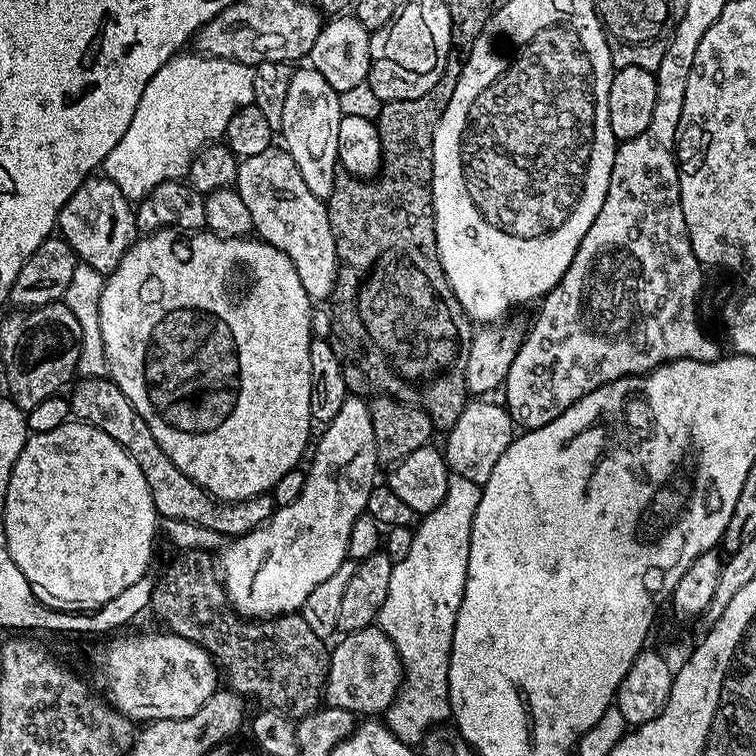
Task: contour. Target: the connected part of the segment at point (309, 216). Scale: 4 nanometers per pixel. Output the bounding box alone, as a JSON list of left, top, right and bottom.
[236,146,336,302]

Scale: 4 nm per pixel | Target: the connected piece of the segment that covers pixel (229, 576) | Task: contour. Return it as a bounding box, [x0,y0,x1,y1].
[218,395,378,618]

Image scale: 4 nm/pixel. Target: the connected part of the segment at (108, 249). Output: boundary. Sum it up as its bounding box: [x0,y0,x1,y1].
[58,174,136,274]

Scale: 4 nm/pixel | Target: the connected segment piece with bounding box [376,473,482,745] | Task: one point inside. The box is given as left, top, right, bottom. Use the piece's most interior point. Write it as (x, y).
(426, 589)

